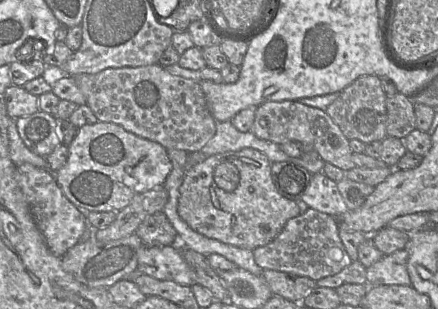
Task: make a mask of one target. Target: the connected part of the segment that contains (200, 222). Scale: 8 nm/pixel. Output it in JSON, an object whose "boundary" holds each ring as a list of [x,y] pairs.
{"boundary":[[[254,148],[208,156],[185,172],[179,188],[178,215],[191,229],[207,238],[249,250],[267,245],[288,220],[300,215],[297,203],[285,198],[276,189],[271,165],[268,157]]]}

